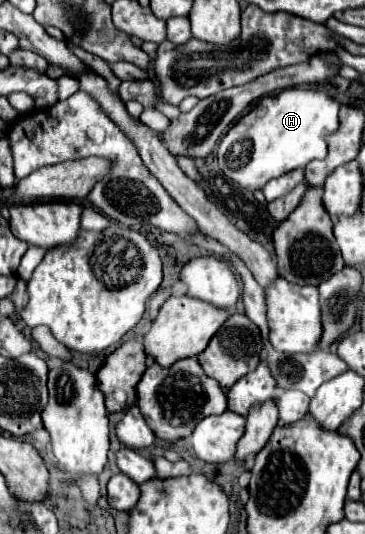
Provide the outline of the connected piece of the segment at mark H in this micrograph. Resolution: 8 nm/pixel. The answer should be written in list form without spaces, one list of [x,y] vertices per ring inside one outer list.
[[[285,88],[277,94],[265,96],[221,140],[217,152],[219,168],[243,188],[257,190],[271,178],[287,174],[295,168],[305,168],[311,160],[323,160],[327,154],[327,136],[339,128],[339,110],[341,102],[321,88]]]

